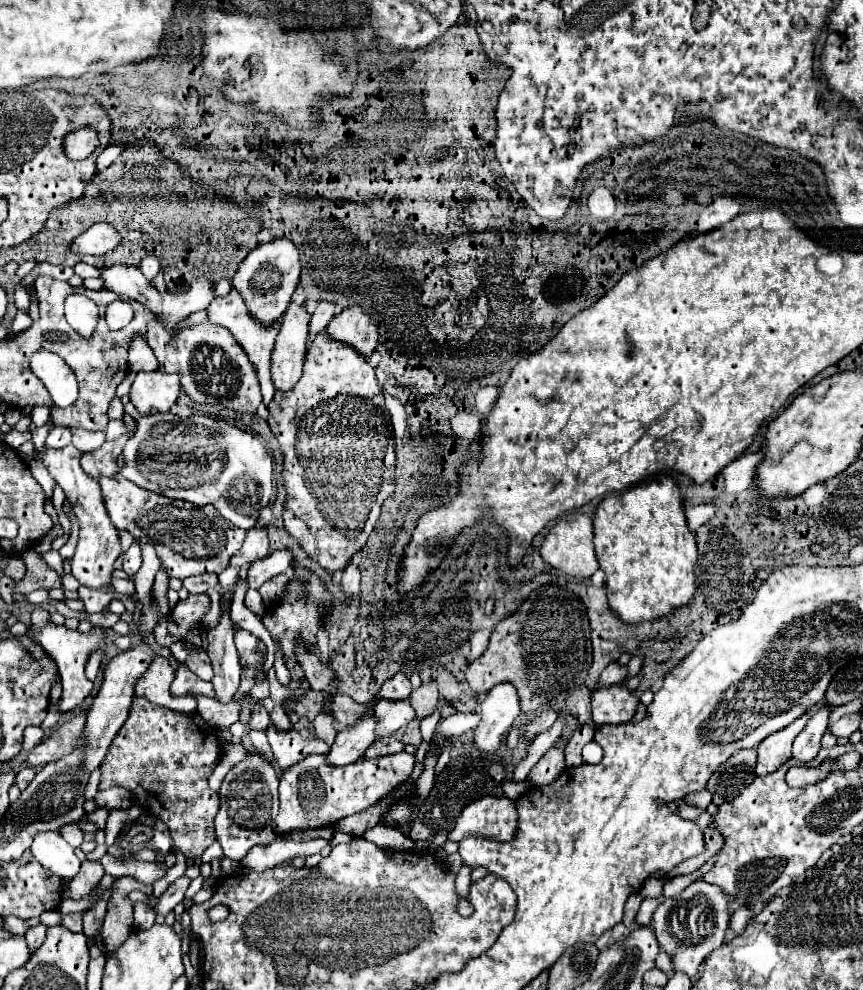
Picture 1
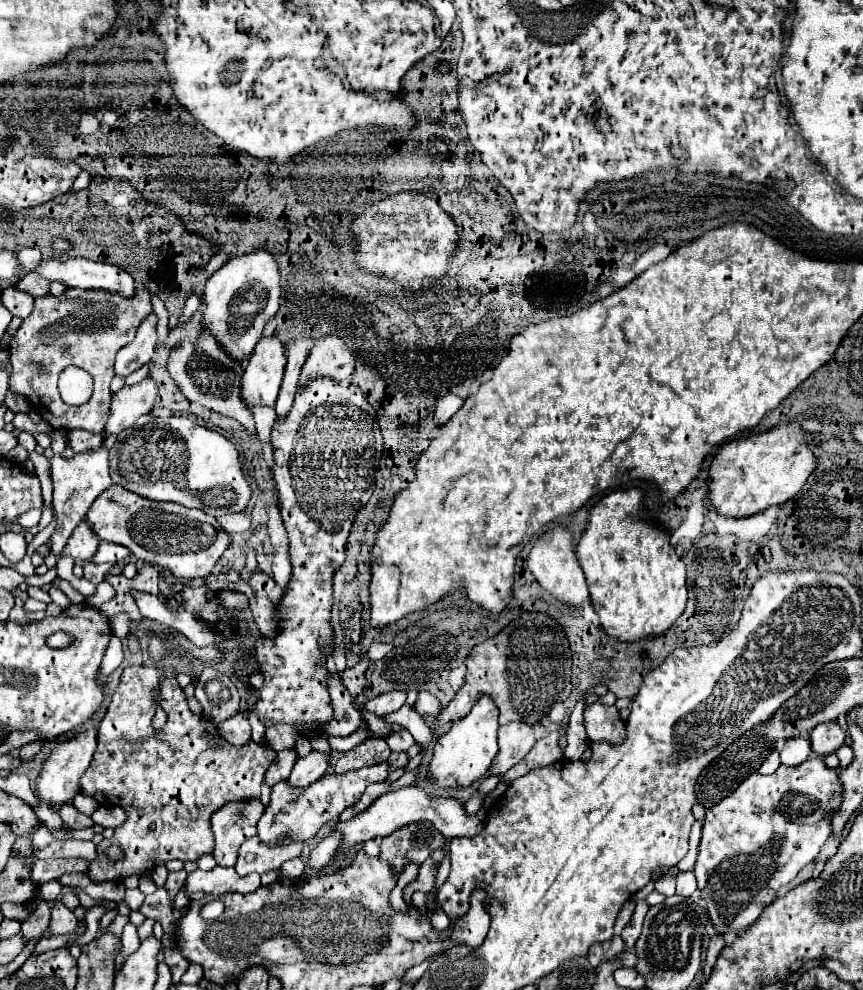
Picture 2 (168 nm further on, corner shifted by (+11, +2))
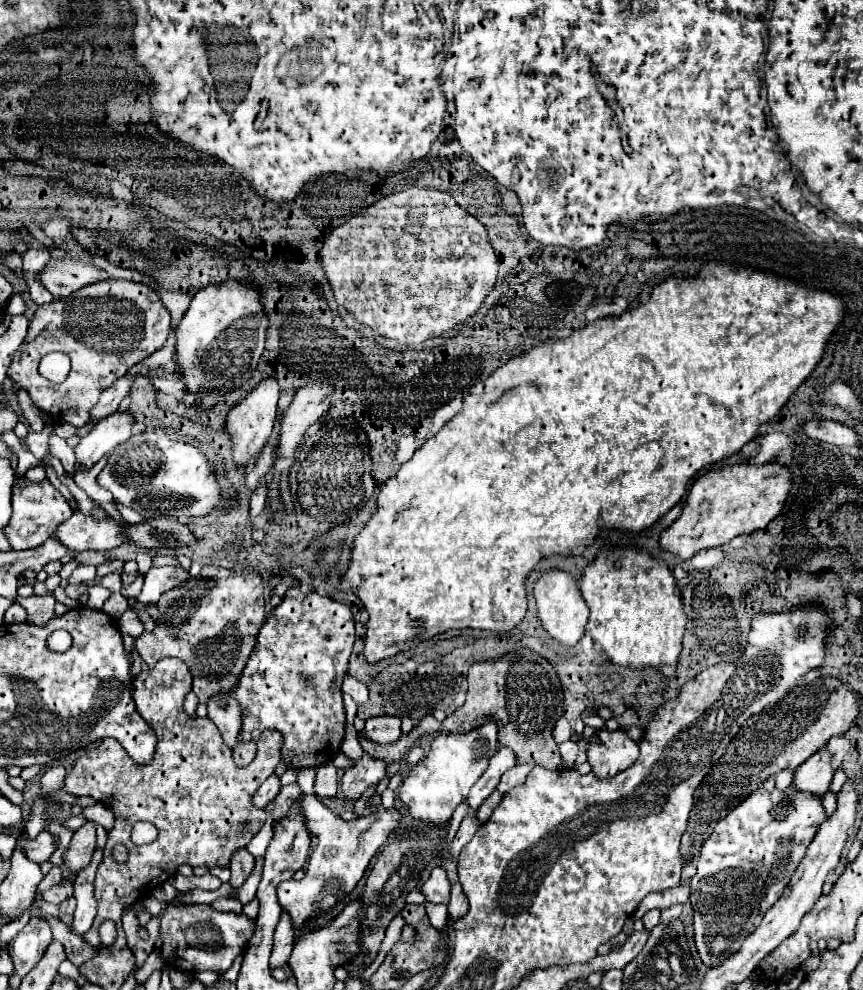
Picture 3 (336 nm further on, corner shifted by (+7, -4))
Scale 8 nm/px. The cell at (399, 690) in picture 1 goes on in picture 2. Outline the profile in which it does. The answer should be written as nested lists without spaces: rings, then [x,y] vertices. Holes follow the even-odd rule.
[[[390,691],[390,693],[384,693],[384,695],[378,695],[378,697],[370,699],[364,705],[364,709],[374,713],[376,717],[384,719],[386,715],[398,711],[404,705],[404,701],[406,701],[406,693],[404,691]]]

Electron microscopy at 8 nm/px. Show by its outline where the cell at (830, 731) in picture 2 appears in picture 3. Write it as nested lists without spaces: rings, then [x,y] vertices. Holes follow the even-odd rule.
[[[822,747],[808,761],[804,761],[804,765],[800,765],[796,769],[794,785],[798,789],[810,791],[810,793],[820,793],[820,797],[824,797],[824,793],[828,791],[828,787],[832,783],[832,777],[834,777],[832,755],[826,747]]]

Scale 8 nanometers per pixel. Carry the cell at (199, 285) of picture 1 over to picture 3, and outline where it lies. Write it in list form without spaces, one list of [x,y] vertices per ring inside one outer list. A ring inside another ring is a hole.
[[[122,375],[118,377],[102,395],[100,395],[100,401],[96,403],[96,407],[92,409],[92,419],[104,419],[108,417],[110,413],[114,413],[120,405],[120,401],[130,393],[134,381],[136,381],[138,375]]]

